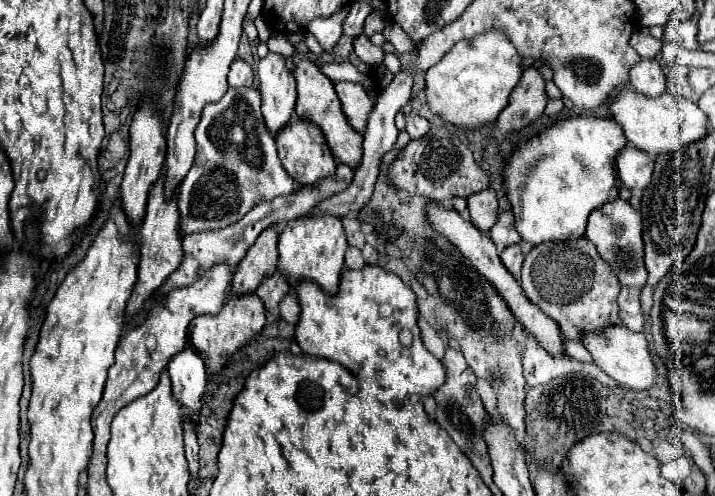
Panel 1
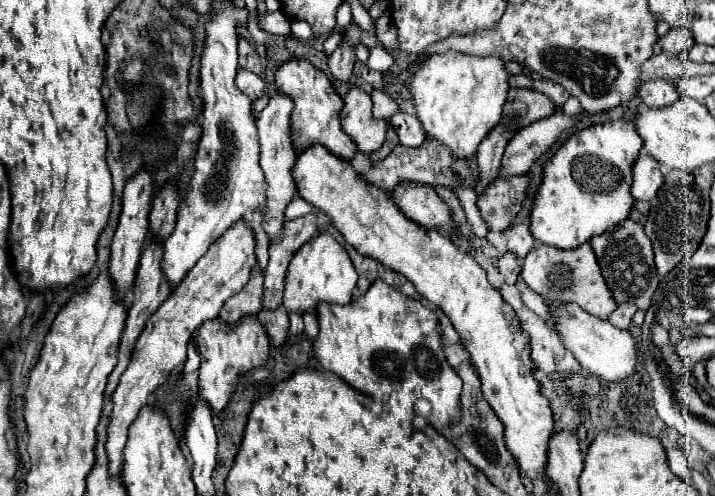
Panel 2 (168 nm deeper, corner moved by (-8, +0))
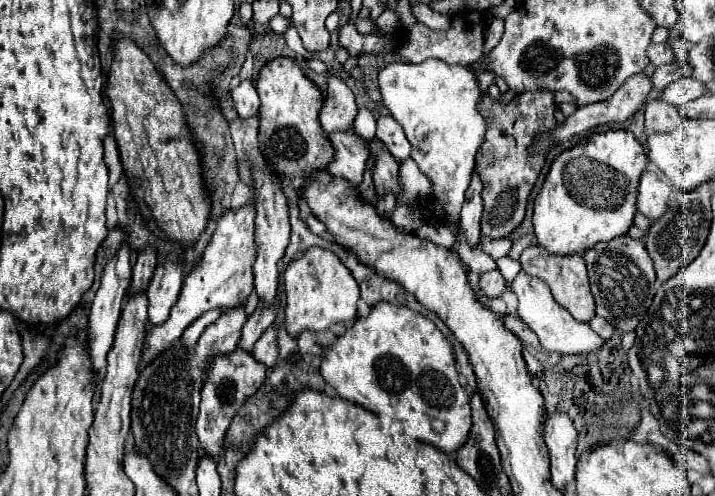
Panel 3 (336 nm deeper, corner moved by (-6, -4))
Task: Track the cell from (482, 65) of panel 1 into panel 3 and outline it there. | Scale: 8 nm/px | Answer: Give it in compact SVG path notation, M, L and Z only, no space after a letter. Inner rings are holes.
M424 61L420 65L390 63L382 67L378 73L378 89L382 95L382 105L398 121L398 125L404 129L412 145L410 157L416 161L418 169L432 181L430 197L434 209L440 209L446 215L446 223L456 229L460 207L464 203L464 191L468 189L474 173L474 157L480 145L484 143L484 131L486 131L486 121L484 117L480 117L476 109L476 103L482 95L476 83L476 73L470 67L448 65L444 61Z

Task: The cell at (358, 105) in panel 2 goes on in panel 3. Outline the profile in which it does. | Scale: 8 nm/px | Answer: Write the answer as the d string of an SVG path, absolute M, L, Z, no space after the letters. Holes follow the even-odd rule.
M350 129L348 133L332 133L328 137L334 147L334 159L328 163L326 171L334 177L346 179L352 187L358 187L366 171L368 149L364 149L364 139Z

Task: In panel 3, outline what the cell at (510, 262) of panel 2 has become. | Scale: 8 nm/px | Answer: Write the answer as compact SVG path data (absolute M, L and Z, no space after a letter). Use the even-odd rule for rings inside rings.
M488 271L480 277L480 291L486 295L486 297L500 297L502 291L506 289L506 281L504 277L500 275L500 271Z

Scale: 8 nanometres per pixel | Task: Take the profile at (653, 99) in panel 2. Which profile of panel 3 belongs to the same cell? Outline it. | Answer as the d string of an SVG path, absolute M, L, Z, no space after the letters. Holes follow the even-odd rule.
M658 99L648 101L644 113L646 113L646 133L648 135L652 135L652 133L670 133L682 121L682 117L678 113L678 107L662 103Z

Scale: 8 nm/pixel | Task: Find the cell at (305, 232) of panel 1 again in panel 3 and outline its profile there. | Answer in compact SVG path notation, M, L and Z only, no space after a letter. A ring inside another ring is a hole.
M310 247L300 259L290 261L284 271L286 291L286 331L290 337L300 337L302 331L328 331L336 323L356 319L356 301L360 289L344 263L326 249Z

